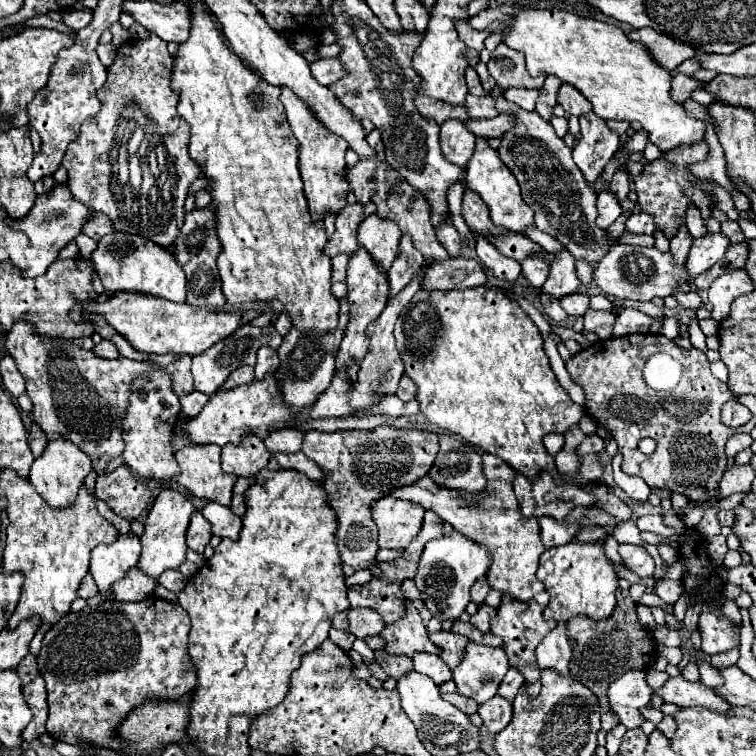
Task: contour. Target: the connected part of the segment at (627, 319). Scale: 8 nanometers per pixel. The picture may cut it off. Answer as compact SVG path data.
M623 308L617 314L617 320L613 324L613 336L629 336L635 332L647 332L651 322L653 322L651 316L633 308Z

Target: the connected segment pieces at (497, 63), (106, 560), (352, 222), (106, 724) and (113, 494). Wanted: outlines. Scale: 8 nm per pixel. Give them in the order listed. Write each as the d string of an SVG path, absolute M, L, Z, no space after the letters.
M503 42L491 52L491 60L487 62L489 74L495 78L497 86L507 88L541 88L543 76L531 78L525 68L525 56L521 52L513 52Z
M133 532L119 534L113 544L101 544L91 552L89 574L93 576L99 592L109 598L111 584L121 580L133 568L141 554L141 538Z
M355 202L355 204L345 206L345 208L337 214L335 234L333 234L333 238L327 242L327 246L323 248L323 254L325 254L327 258L333 258L333 256L337 256L337 254L353 256L353 254L359 250L359 244L357 244L357 238L355 238L355 236L357 236L357 228L359 228L359 224L361 224L368 215L373 213L376 213L376 206L373 203L365 205L361 204L361 202Z
M149 596L141 602L119 602L119 600L105 600L99 606L85 606L81 612L71 612L69 616L61 618L57 624L51 626L51 630L45 634L43 638L43 648L37 656L39 662L39 672L47 682L47 692L49 692L49 718L47 718L47 732L61 742L67 744L89 744L89 746L103 746L103 748L111 748L115 752L125 752L129 746L127 742L119 736L119 724L137 708L141 708L143 704L151 704L151 702L179 702L185 694L189 694L195 688L197 676L195 676L195 668L189 660L187 654L187 634L189 634L191 622L189 622L189 614L175 602L167 602L155 596Z
M121 464L113 472L97 476L95 496L107 502L117 516L125 520L135 520L143 510L147 510L151 490L147 488L147 484L135 480L131 470Z

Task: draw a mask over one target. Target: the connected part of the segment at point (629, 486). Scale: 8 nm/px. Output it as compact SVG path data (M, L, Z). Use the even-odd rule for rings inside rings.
M617 450L617 454L613 456L613 476L615 476L615 484L627 494L631 496L633 500L639 500L639 502L647 502L649 494L651 494L651 488L645 484L645 480L637 478L637 476L629 476L621 470L621 452Z

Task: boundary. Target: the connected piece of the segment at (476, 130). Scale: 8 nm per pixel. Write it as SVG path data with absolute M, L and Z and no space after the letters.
M499 114L495 118L485 118L485 120L465 120L463 122L467 126L467 130L471 130L477 138L501 138L505 134L505 130L509 130L513 126L513 116L505 116L505 114Z

